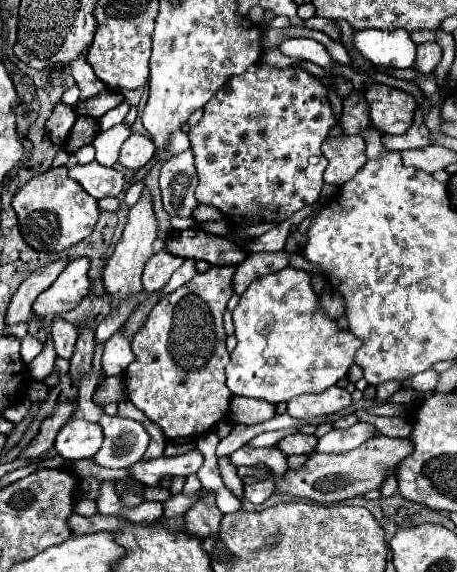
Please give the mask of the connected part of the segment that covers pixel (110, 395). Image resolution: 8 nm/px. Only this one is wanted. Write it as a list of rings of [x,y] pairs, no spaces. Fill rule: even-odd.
[[[109,376],[103,382],[103,388],[99,392],[95,392],[93,400],[99,404],[107,404],[107,402],[121,402],[125,398],[125,386],[123,386],[123,378],[115,378]]]

